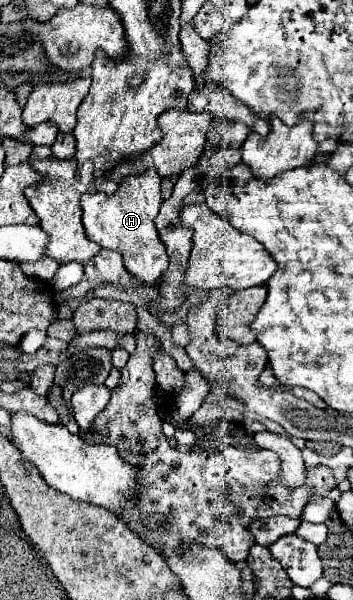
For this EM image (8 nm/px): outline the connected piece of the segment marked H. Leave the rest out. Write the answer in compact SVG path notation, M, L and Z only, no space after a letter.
M149 168L143 174L127 176L113 196L95 192L95 194L83 194L81 198L83 226L87 236L103 248L119 250L125 268L143 284L155 284L169 266L165 246L159 240L155 228L155 216L161 206L159 184L161 176L157 174L155 168Z

